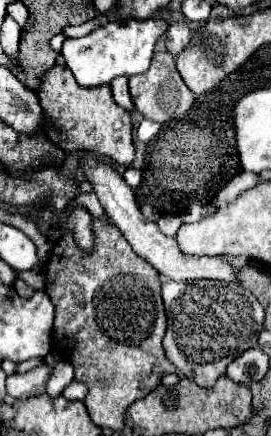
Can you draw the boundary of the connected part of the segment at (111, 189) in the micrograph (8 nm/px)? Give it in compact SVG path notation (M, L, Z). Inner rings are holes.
M84 158L84 170L88 180L94 186L94 192L100 200L100 204L104 206L106 214L112 218L112 222L118 226L118 230L124 234L124 238L130 242L130 246L134 248L134 252L138 256L142 256L144 260L148 260L164 278L168 280L178 280L178 282L188 282L188 280L200 280L200 278L208 278L208 280L236 280L236 270L222 258L210 258L210 256L184 256L178 246L176 246L176 238L170 238L166 234L160 232L158 224L150 222L144 218L144 214L140 212L134 192L132 188L124 182L124 178L110 166L96 162L94 158Z

